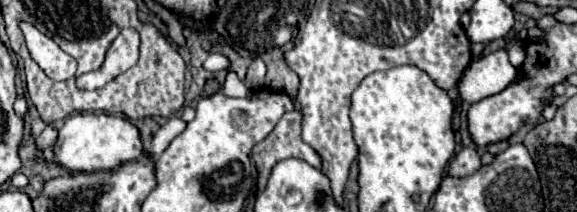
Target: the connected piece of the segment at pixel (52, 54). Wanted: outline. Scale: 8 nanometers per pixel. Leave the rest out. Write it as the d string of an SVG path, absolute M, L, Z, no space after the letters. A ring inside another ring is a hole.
M20 23L22 33L28 43L32 59L42 67L42 71L54 81L66 81L76 73L76 59L64 53L50 37L40 33L28 23Z

